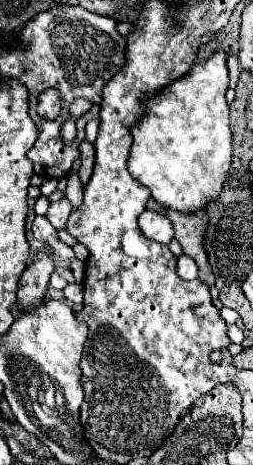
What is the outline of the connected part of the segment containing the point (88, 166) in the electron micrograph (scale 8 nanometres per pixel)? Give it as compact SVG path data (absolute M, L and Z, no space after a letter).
M81 142L79 144L79 152L81 152L81 168L79 168L79 178L81 182L89 182L89 176L93 172L95 166L95 148L89 142Z

